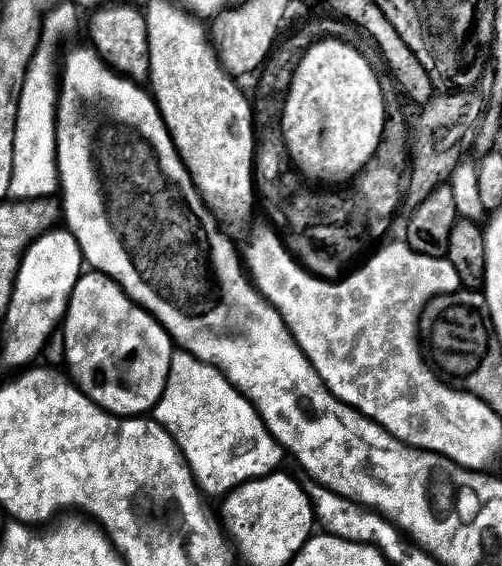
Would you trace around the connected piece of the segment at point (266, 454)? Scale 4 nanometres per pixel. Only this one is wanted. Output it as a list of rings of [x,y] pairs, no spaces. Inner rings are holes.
[[[175,350],[168,385],[160,401],[155,405],[152,417],[176,441],[182,456],[186,459],[186,464],[190,467],[190,472],[194,474],[194,480],[207,496],[231,495],[236,488],[243,487],[245,483],[251,483],[253,479],[263,479],[266,475],[275,474],[281,468],[278,466],[284,458],[282,446],[274,440],[266,423],[258,416],[258,410],[217,367],[200,361],[187,351]]]

